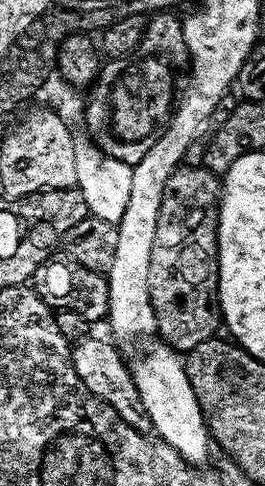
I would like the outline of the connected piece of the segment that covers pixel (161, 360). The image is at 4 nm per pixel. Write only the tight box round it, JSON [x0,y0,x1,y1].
[130,344,210,463]

